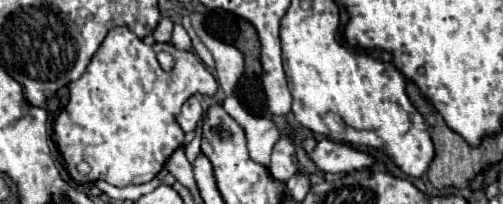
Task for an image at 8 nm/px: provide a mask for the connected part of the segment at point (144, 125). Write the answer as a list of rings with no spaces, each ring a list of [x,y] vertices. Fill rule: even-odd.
[[[117,26],[107,34],[85,74],[67,88],[69,104],[53,124],[67,172],[81,184],[101,178],[121,188],[143,184],[157,176],[183,142],[183,130],[175,120],[181,102],[197,92],[213,98],[217,82],[193,52],[177,50],[171,44],[147,46],[127,26]],[[161,50],[173,56],[175,66],[171,70],[159,66],[157,52]],[[81,162],[89,166],[87,174],[77,170]]]

